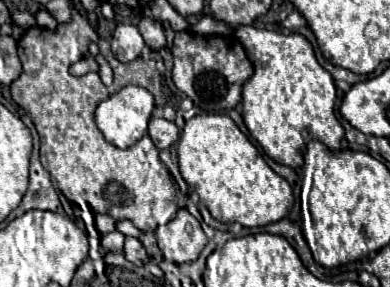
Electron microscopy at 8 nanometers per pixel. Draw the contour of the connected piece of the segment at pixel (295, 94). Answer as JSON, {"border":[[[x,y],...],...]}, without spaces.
{"border":[[[242,26],[236,30],[238,40],[246,48],[246,54],[254,66],[252,78],[242,88],[242,118],[252,138],[258,140],[262,150],[278,164],[300,168],[304,164],[304,148],[310,140],[320,140],[330,150],[340,150],[344,128],[334,116],[334,102],[336,102],[336,86],[326,72],[310,46],[310,42],[300,34],[280,34],[272,30],[258,30],[254,26]]]}

